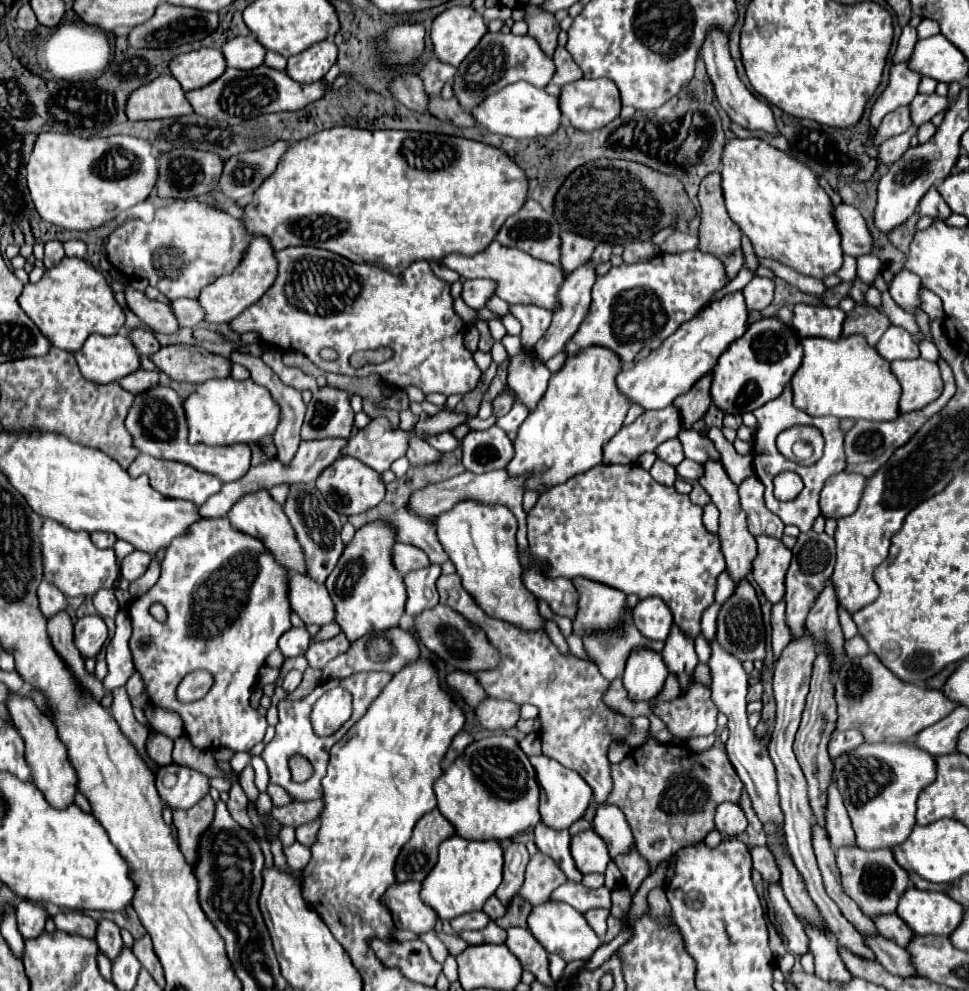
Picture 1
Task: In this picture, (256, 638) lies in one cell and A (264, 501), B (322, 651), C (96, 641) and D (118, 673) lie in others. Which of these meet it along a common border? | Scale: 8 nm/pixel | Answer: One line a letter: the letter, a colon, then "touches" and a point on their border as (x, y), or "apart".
A: touches (259, 542)
B: apart
C: apart
D: touches (129, 639)

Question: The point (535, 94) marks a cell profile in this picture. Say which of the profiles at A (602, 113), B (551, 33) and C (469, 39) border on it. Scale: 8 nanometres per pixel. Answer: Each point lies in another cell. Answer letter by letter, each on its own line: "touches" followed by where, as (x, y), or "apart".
A: touches (560, 108)
B: apart
C: apart

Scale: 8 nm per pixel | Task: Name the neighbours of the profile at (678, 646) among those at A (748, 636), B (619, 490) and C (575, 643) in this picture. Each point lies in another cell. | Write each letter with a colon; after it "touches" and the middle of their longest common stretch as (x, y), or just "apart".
A: apart
B: touches (684, 630)
C: apart

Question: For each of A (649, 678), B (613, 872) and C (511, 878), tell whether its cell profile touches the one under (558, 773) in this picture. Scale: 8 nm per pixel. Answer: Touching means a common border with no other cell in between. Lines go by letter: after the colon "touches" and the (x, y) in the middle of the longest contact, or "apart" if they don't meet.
A: apart
B: apart
C: apart

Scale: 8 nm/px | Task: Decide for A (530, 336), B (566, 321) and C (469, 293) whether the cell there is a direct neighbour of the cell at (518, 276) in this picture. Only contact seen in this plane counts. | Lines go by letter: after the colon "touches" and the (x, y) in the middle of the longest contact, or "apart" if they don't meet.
A: touches (532, 304)
B: touches (557, 293)
C: touches (483, 278)

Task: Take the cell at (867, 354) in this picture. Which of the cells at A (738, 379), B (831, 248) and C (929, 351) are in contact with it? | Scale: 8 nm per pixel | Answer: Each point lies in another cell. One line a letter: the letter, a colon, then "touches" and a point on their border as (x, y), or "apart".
A: touches (801, 361)
B: apart
C: apart

